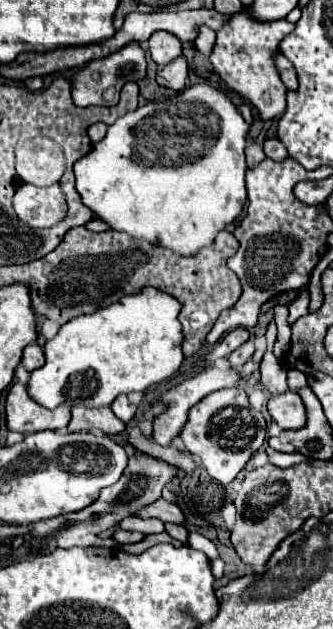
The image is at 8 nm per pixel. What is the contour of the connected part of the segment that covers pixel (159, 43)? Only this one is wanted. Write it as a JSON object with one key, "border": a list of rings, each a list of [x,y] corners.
{"border":[[[163,30],[155,32],[155,36],[151,36],[151,40],[149,40],[147,44],[149,44],[151,58],[153,58],[159,66],[175,60],[177,56],[181,56],[181,50],[183,50],[181,40],[179,40],[177,36],[171,36],[169,32],[163,32]]]}

